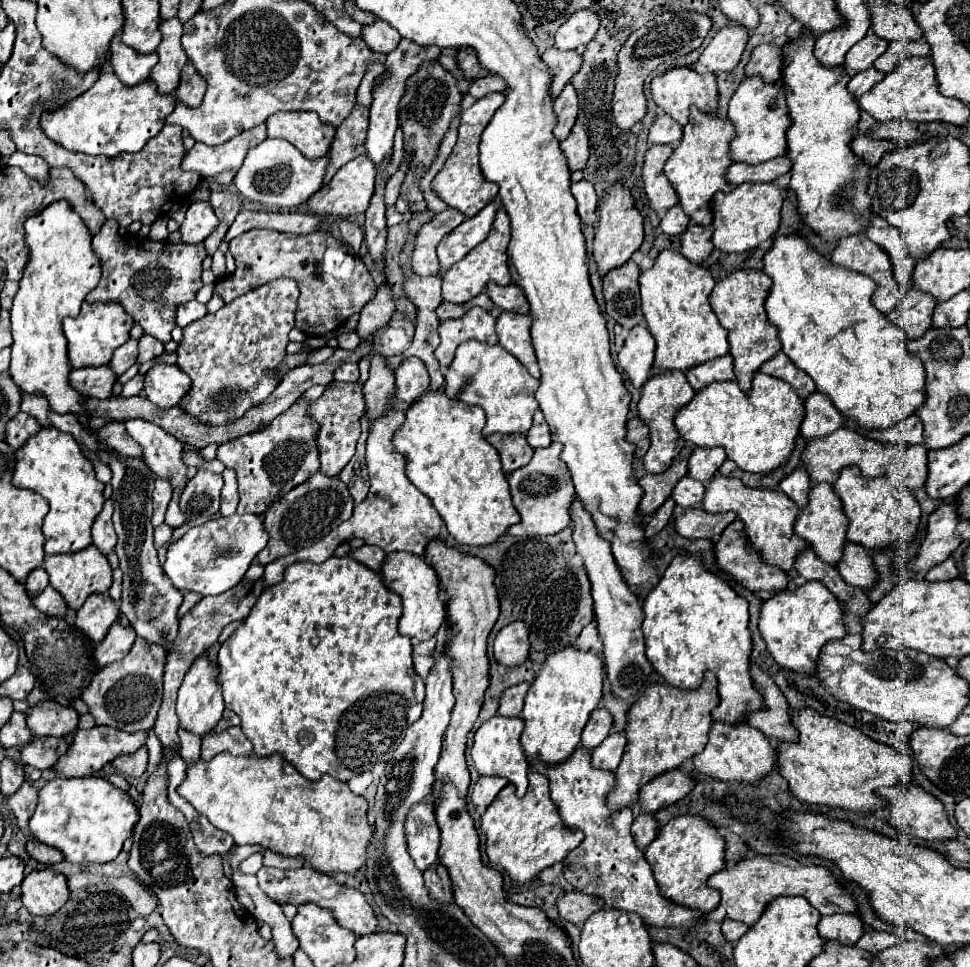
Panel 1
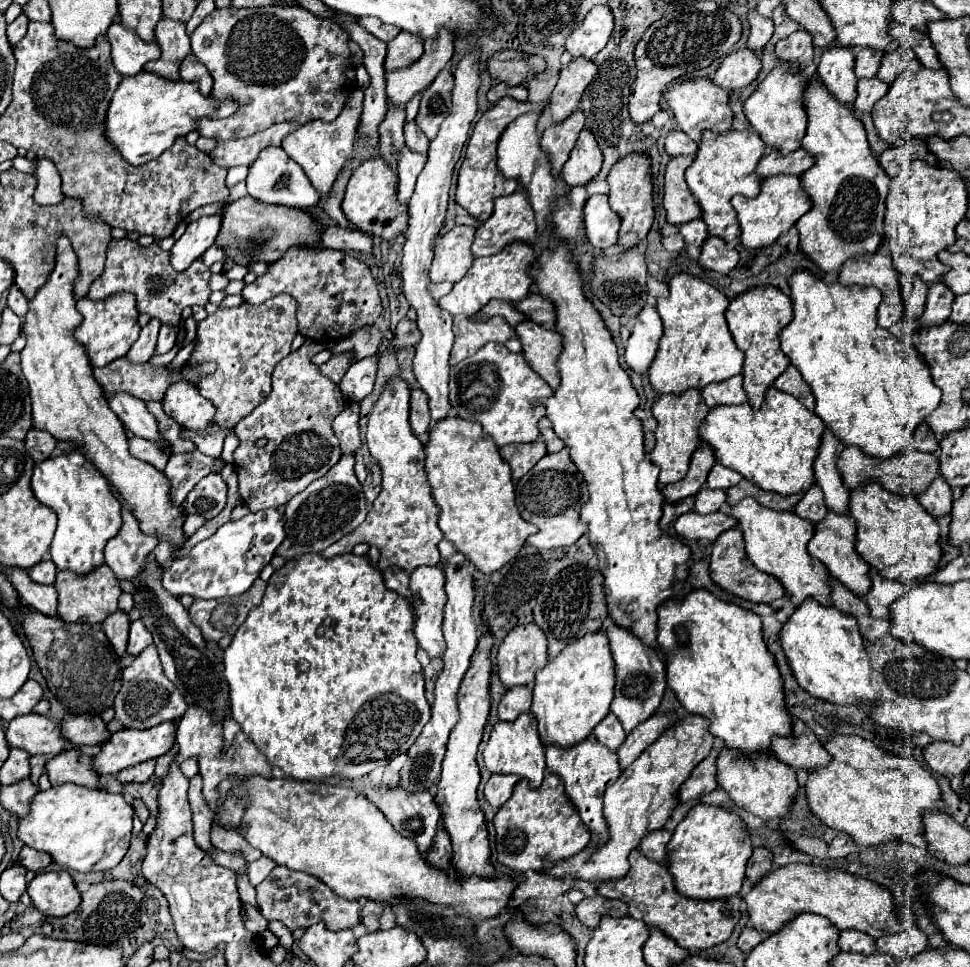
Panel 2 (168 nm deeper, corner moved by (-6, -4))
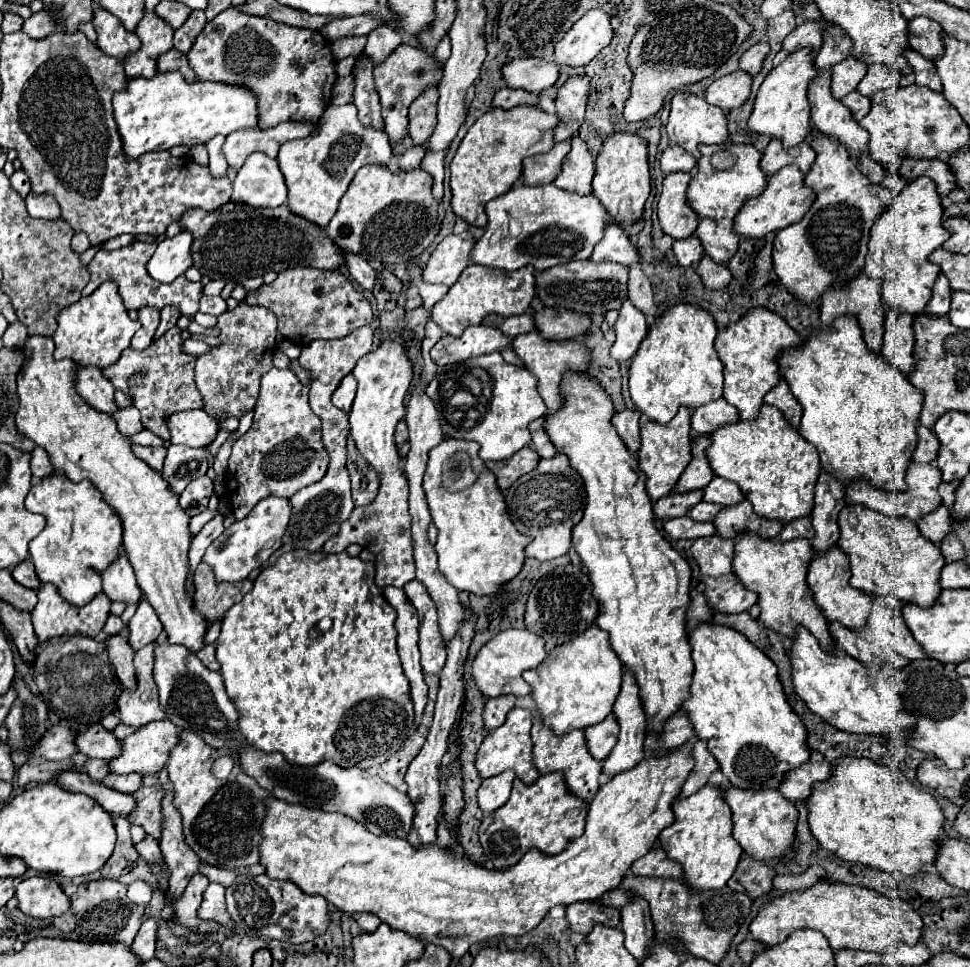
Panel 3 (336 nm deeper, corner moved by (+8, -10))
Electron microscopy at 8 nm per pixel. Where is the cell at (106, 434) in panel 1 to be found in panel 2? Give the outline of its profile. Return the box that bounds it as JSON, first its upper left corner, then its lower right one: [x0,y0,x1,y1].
[130,437,170,469]

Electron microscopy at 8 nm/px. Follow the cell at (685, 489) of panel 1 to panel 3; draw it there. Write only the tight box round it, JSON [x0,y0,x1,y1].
[690,501,722,521]

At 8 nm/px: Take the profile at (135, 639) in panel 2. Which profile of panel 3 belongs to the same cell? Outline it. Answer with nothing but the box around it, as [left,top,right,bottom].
[128,599,162,651]

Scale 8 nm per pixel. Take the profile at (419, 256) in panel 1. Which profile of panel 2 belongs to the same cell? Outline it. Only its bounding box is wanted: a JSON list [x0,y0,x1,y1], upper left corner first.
[430,225,474,283]

